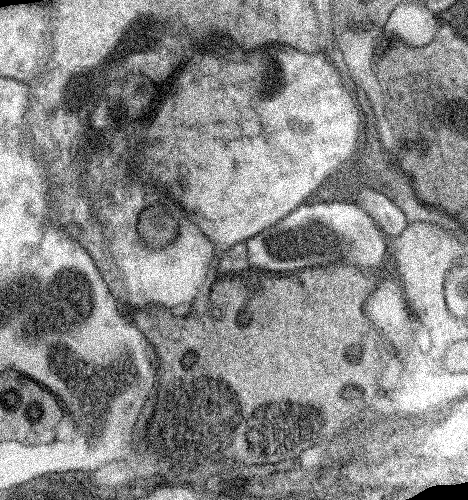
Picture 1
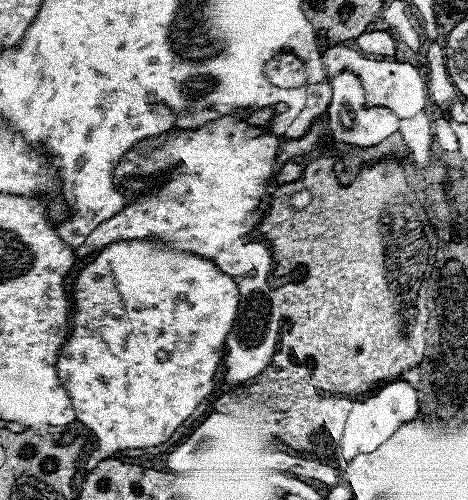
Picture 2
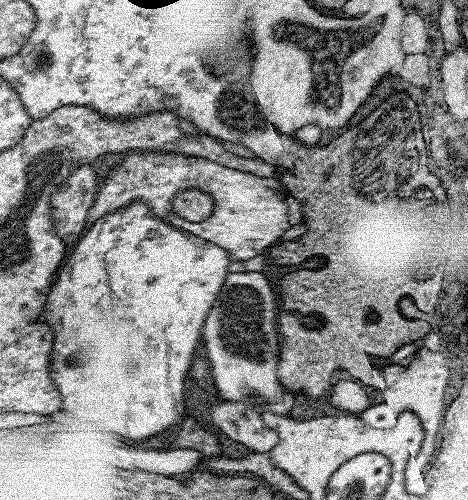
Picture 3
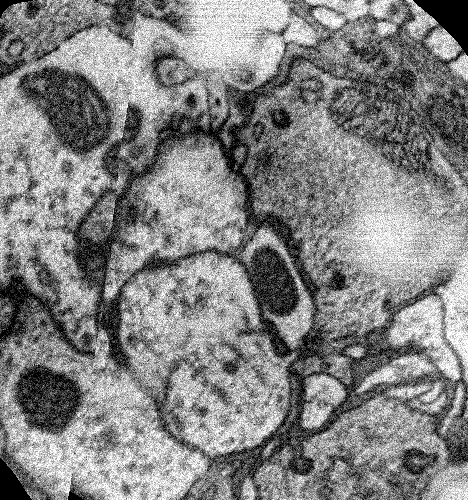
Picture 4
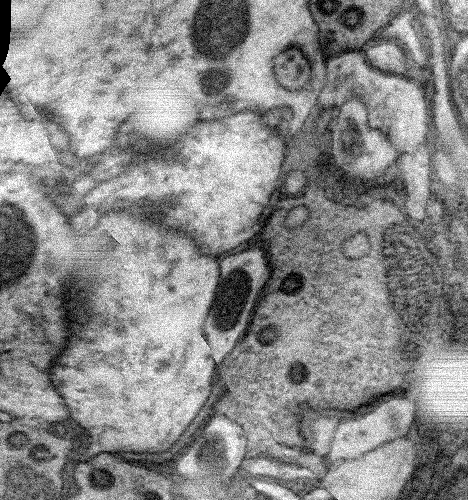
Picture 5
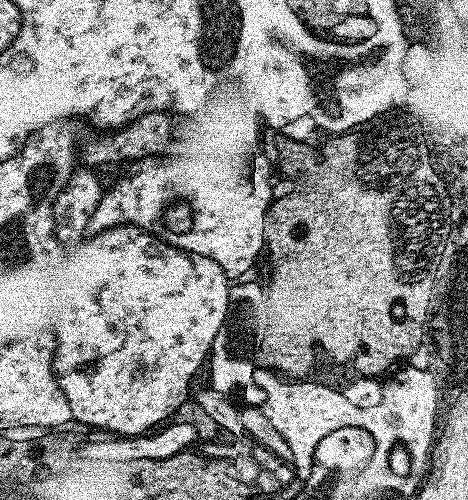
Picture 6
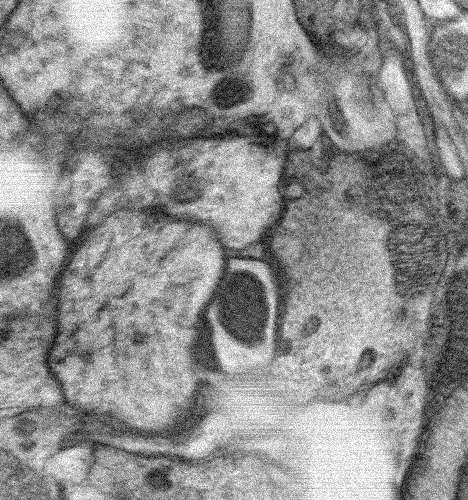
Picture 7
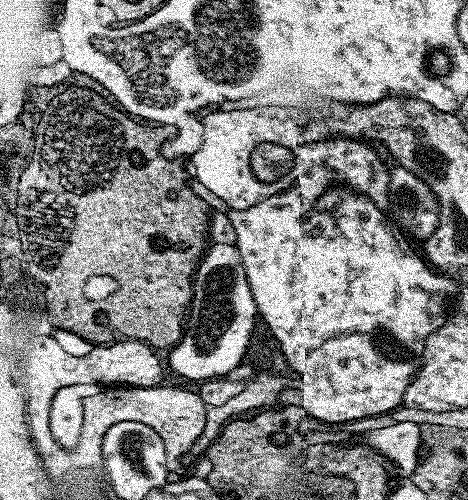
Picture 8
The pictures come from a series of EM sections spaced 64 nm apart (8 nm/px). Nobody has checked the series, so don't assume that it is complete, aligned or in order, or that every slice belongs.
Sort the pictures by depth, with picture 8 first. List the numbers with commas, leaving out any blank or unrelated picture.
8, 1, 3, 6, 7, 4, 2, 5

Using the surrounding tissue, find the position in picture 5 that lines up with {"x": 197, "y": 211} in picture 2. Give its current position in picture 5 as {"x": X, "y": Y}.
{"x": 197, "y": 177}

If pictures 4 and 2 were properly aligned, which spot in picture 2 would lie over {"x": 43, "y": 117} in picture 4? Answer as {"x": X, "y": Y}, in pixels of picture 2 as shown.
{"x": 169, "y": 6}

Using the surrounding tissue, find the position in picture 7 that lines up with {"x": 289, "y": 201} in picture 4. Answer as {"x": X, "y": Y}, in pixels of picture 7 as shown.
{"x": 307, "y": 269}

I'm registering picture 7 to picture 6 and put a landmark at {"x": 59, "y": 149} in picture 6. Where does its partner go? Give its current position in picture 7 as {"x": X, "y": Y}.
{"x": 55, "y": 133}

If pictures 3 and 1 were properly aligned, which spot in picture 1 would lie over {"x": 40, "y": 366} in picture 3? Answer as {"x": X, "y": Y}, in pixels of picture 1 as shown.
{"x": 274, "y": 36}

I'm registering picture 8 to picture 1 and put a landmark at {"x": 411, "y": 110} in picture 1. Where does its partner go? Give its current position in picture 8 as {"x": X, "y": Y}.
{"x": 320, "y": 479}

